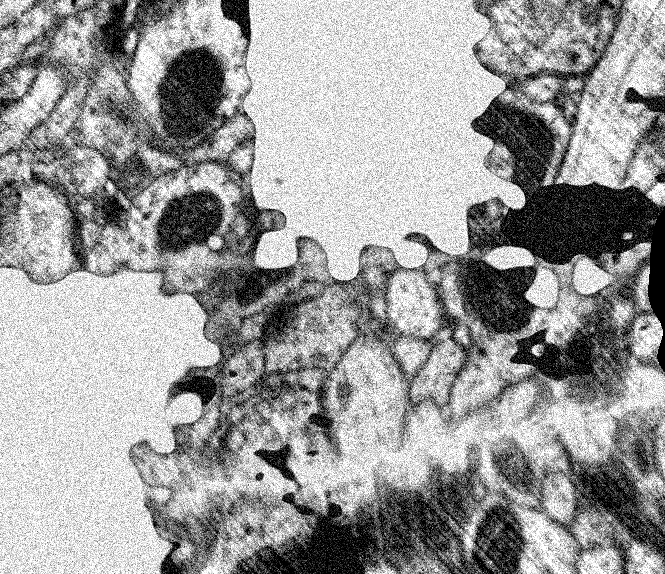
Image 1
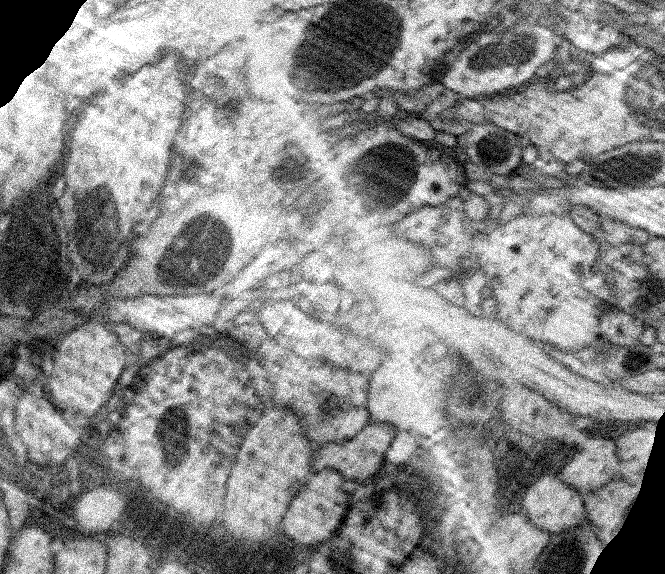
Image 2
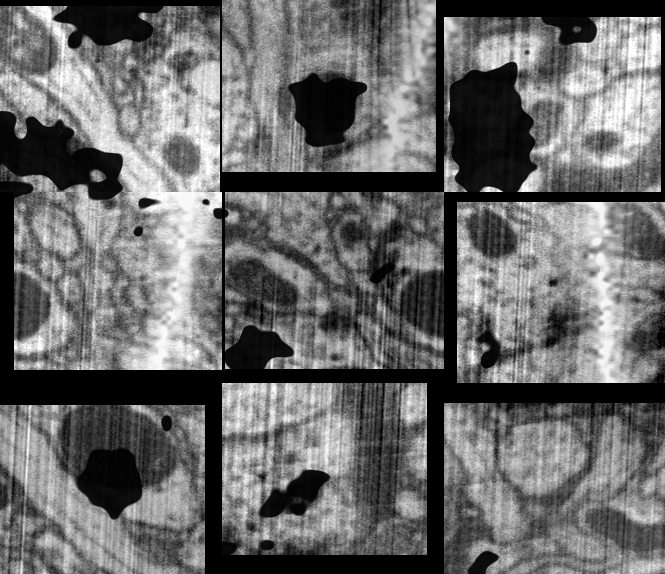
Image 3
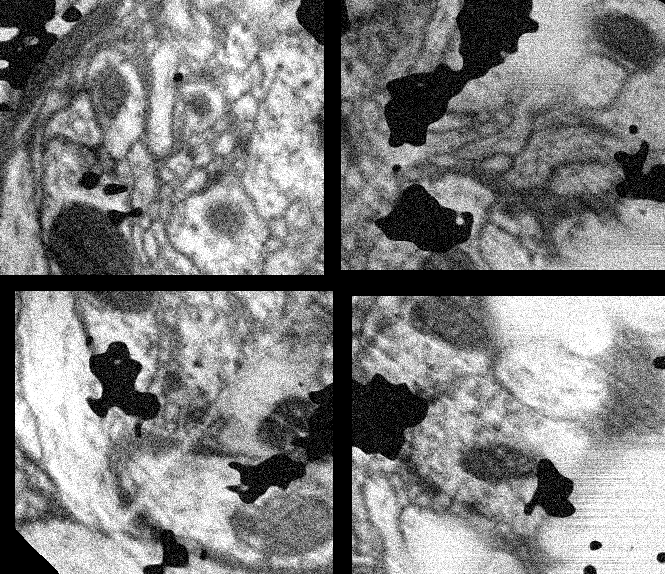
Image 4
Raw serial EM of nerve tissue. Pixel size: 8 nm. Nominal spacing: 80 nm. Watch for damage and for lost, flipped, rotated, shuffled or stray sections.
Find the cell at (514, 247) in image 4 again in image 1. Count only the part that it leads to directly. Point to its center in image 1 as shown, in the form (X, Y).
(447, 360)

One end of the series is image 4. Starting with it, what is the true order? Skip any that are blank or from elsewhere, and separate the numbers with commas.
4, 2, 3, 1

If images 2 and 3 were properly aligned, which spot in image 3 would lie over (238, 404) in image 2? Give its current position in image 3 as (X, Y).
(241, 458)

